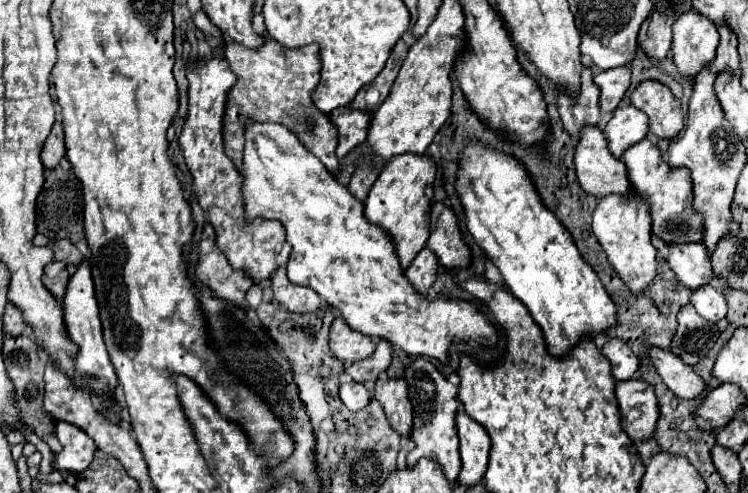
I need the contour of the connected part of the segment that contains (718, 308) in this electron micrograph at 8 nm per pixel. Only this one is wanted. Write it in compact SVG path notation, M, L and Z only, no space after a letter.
M702 287L700 291L694 291L690 297L690 303L696 307L696 311L708 319L710 323L716 323L726 317L726 299L716 289Z

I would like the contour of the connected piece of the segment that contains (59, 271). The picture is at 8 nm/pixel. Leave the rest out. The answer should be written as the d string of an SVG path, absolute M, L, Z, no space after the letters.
M52 261L46 265L44 275L42 275L42 283L44 287L56 297L62 299L64 291L66 291L66 283L68 283L68 271L66 271L66 263L62 261Z

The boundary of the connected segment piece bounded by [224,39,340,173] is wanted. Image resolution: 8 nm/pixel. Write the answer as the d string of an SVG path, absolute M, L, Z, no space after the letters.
M266 39L260 49L248 49L240 43L228 43L224 57L236 73L238 81L228 93L228 105L224 115L224 149L234 165L242 163L244 151L244 127L250 123L280 123L300 135L300 141L316 153L316 157L328 167L328 171L338 173L340 161L334 155L338 147L338 129L328 115L316 109L312 103L312 93L320 81L320 53L316 43L304 45L300 49L288 49Z

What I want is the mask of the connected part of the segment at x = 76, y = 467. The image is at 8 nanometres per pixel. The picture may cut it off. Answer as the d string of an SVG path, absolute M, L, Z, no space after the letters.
M64 421L56 423L56 435L64 447L62 453L58 453L58 457L56 457L58 469L60 471L68 469L74 473L86 471L94 459L96 443L88 435L84 435L84 431L80 431L78 427L72 427L70 423L64 423Z

